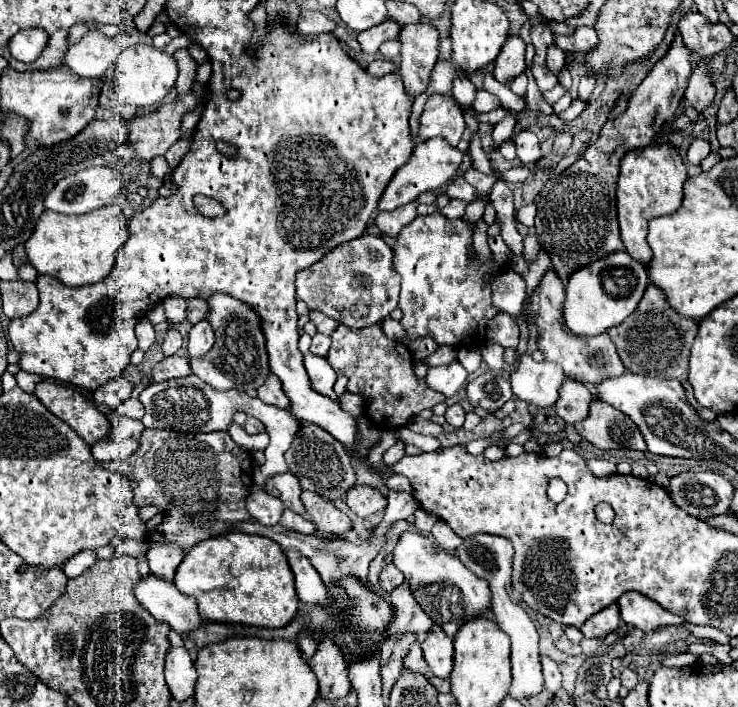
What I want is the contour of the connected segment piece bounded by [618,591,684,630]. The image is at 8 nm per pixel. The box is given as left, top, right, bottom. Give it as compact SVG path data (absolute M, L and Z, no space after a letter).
M636 591L622 594L618 606L622 620L640 630L656 630L660 626L668 626L668 624L678 626L684 622L684 618L678 618L676 614L662 610L662 606L658 606L654 600L642 598L642 594Z

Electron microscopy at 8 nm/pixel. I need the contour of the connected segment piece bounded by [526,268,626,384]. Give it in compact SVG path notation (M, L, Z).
M550 268L544 272L538 288L534 290L534 294L526 306L526 322L534 322L538 328L536 346L544 354L544 360L560 364L564 368L566 376L584 380L584 382L592 382L592 384L598 384L606 378L616 378L616 376L624 374L626 368L624 368L622 360L618 358L614 344L612 344L612 352L600 352L600 364L596 364L594 356L588 352L586 338L576 338L562 326L562 298L564 298L564 282Z

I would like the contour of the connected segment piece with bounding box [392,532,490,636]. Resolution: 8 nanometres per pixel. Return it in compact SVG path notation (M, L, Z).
M402 532L398 544L392 552L392 564L404 574L406 584L412 590L414 600L420 608L440 626L448 636L454 636L458 628L474 618L484 614L490 606L490 590L482 578L474 576L454 554L438 548L430 538L418 532Z

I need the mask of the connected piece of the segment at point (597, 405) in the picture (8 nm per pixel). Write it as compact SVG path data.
M592 400L588 418L572 424L578 434L600 450L630 448L646 452L646 442L638 426L620 410L606 402Z

